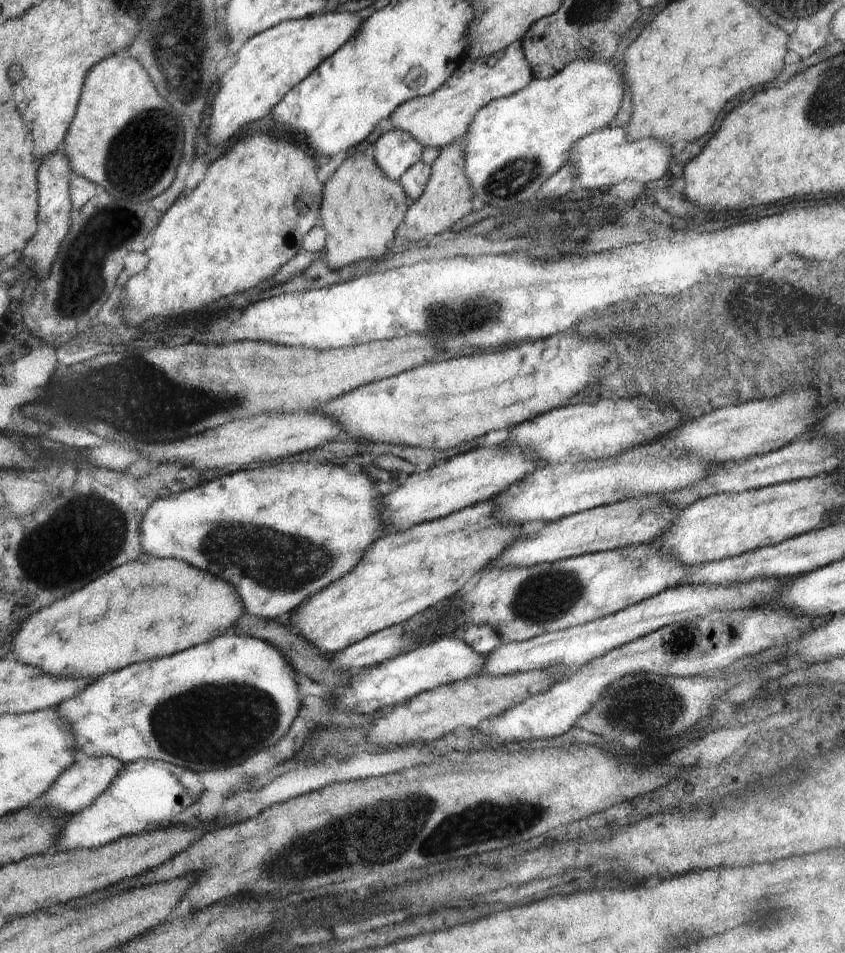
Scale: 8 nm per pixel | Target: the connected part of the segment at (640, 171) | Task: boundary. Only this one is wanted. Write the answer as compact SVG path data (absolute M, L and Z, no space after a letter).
M608 126L595 130L575 142L570 151L569 162L576 167L582 188L610 188L622 180L640 180L647 183L660 180L664 174L668 174L673 161L670 143L655 138L631 141L627 139L626 134L624 126Z

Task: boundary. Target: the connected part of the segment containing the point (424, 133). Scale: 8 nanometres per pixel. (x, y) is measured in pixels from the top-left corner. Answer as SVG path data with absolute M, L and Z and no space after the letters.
M520 40L505 48L504 56L492 67L481 59L462 59L459 67L438 89L423 97L414 97L402 103L390 116L393 128L411 134L420 145L448 146L454 141L462 141L471 125L474 115L491 100L513 95L522 90L532 79L532 69L525 60Z

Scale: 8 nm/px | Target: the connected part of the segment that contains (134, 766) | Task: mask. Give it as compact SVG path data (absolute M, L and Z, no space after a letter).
M140 759L126 763L110 786L88 808L66 820L60 846L93 849L125 836L168 827L205 791L200 779L202 775L161 760Z

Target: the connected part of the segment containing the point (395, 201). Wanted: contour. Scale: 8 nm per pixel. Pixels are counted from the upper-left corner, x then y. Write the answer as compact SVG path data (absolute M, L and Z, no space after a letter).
M370 151L350 155L323 186L319 223L327 232L323 253L327 265L336 270L359 260L384 255L410 203L399 181L387 178Z

